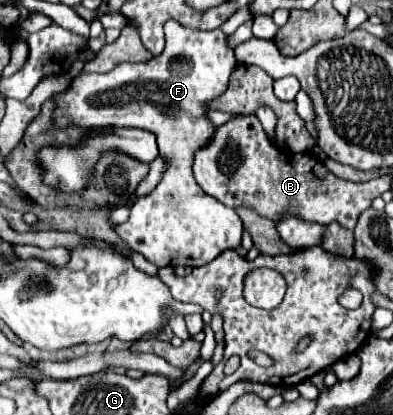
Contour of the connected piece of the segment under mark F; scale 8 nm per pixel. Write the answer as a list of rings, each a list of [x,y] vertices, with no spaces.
[[[177,20],[165,22],[165,50],[151,58],[149,62],[135,62],[135,64],[119,64],[115,70],[107,74],[79,74],[77,78],[71,80],[69,88],[59,94],[57,100],[57,112],[55,112],[55,124],[57,126],[67,126],[75,124],[81,128],[91,128],[91,126],[133,126],[133,128],[143,128],[149,130],[157,136],[159,142],[159,152],[161,156],[169,158],[169,168],[163,174],[163,180],[157,184],[157,188],[139,198],[135,206],[131,208],[129,220],[125,224],[115,226],[113,230],[117,236],[127,242],[135,252],[143,254],[149,262],[155,266],[203,266],[211,262],[217,254],[225,250],[235,250],[241,244],[243,236],[243,226],[235,210],[229,210],[227,206],[221,206],[215,198],[209,198],[205,194],[191,172],[191,162],[195,150],[205,146],[209,138],[213,136],[215,126],[203,116],[207,110],[205,102],[213,100],[215,96],[223,94],[227,88],[229,74],[235,66],[235,56],[233,50],[225,42],[225,34],[217,30],[189,30],[181,26]]]

